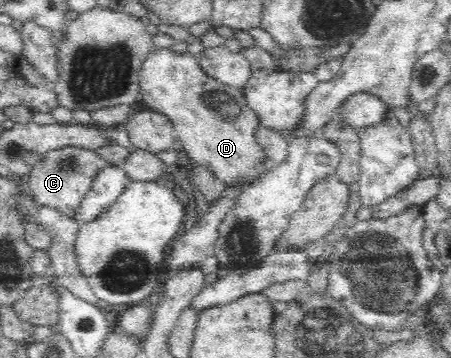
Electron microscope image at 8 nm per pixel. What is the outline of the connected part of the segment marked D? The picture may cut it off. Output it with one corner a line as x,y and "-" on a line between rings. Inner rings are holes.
171,47
153,48
139,72
139,99
169,118
177,134
178,147
185,149
191,162
204,164
226,185
237,178
247,178
263,170
263,149
253,135
258,126
258,117
245,100
242,89
211,78
203,71
198,56
192,56
187,50
177,52

